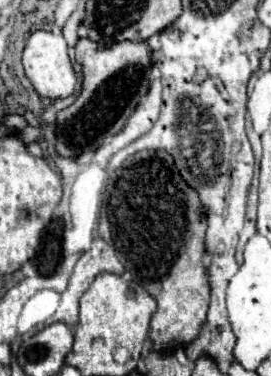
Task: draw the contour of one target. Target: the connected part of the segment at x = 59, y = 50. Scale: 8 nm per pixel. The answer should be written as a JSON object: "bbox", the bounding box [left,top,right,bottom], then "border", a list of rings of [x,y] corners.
{"bbox":[23,31,77,99],"border":[[[33,31],[27,39],[27,45],[23,49],[23,67],[25,75],[31,81],[33,89],[43,97],[43,99],[59,99],[59,97],[69,97],[75,91],[77,85],[77,75],[75,67],[67,55],[67,43],[63,35],[51,33],[51,31]]]}

